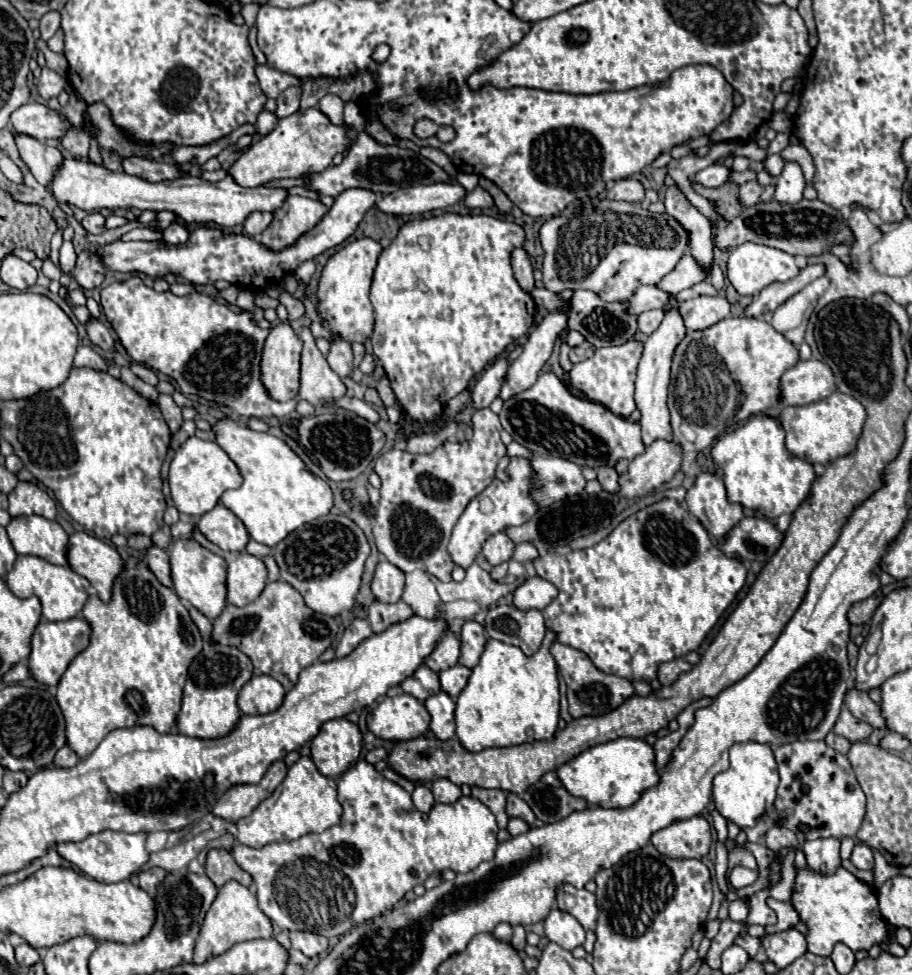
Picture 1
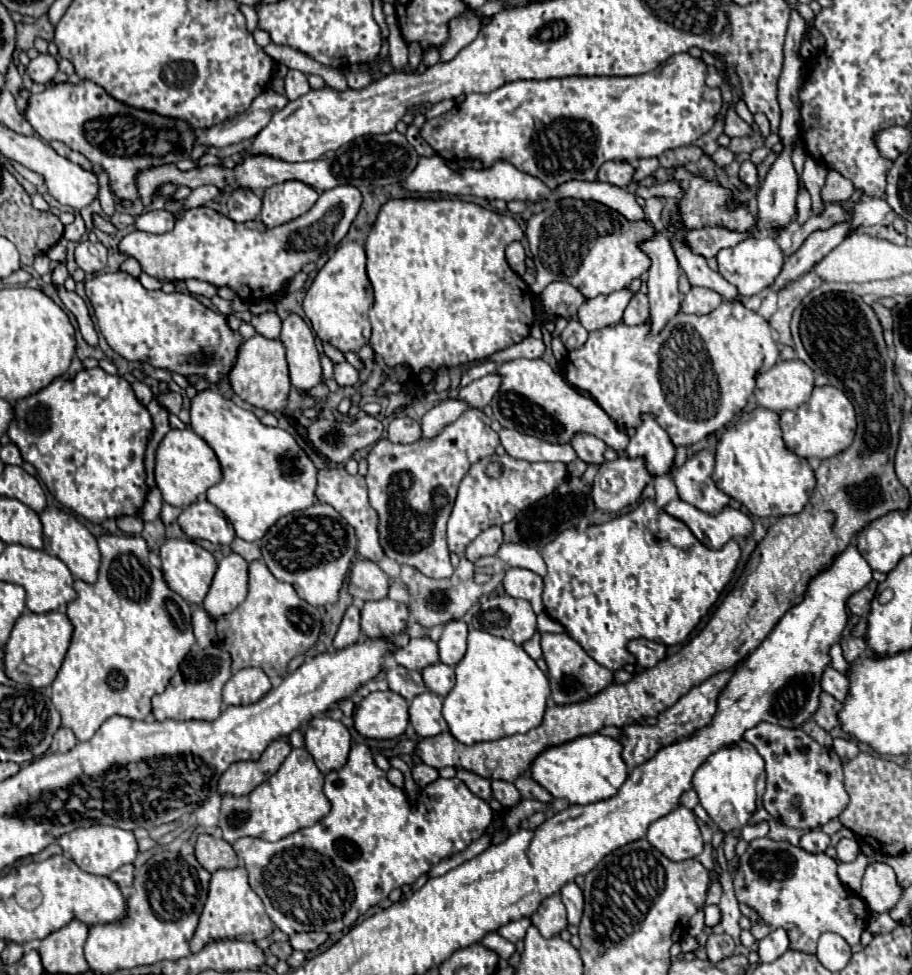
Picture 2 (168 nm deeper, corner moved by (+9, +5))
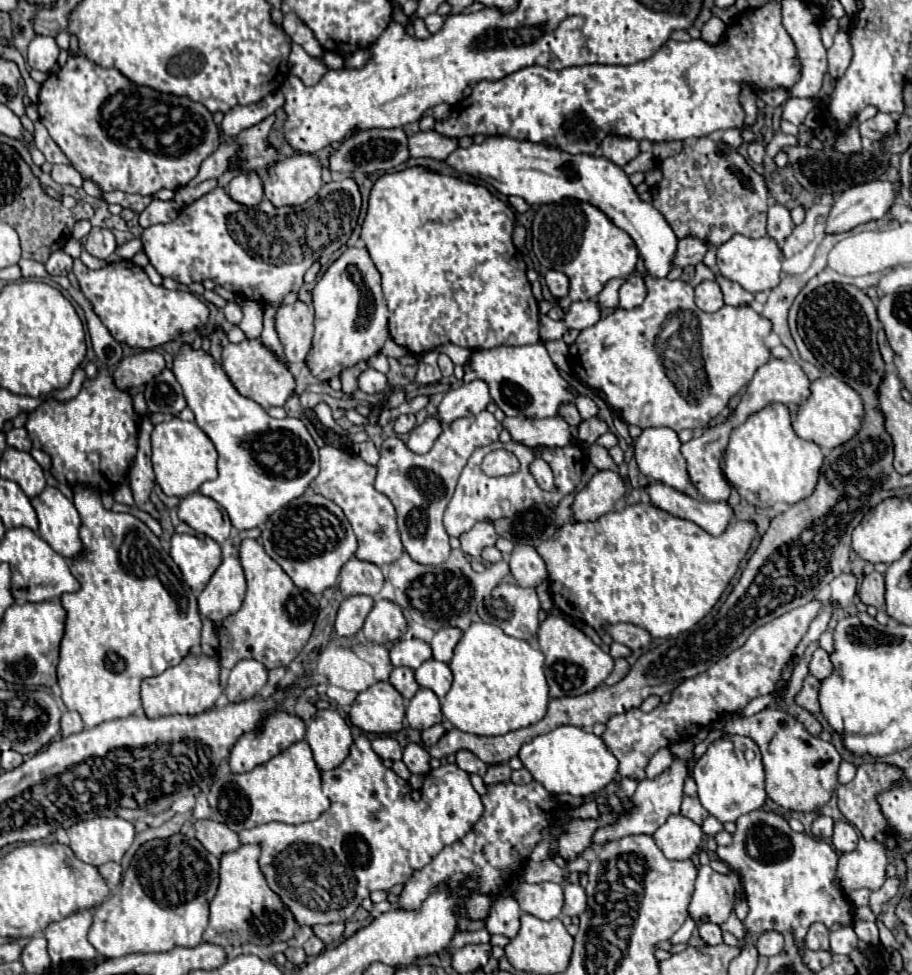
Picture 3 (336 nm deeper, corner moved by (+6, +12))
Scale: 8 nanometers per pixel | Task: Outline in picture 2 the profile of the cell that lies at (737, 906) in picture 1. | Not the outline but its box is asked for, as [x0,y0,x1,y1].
[733,838,871,954]

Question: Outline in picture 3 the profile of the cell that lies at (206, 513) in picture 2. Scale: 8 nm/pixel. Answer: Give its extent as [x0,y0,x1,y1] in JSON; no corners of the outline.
[178,491,232,543]

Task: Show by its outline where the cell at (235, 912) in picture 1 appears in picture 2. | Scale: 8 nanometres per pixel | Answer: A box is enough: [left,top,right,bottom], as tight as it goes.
[191,868,273,952]

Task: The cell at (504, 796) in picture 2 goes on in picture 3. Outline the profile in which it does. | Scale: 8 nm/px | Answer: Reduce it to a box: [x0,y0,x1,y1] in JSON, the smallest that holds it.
[482,763,512,785]

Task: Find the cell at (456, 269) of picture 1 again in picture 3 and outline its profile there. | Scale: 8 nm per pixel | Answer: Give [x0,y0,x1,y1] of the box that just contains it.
[360,167,540,355]

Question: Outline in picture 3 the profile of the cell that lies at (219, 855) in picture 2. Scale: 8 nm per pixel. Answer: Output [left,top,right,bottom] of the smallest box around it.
[194,819,240,857]

